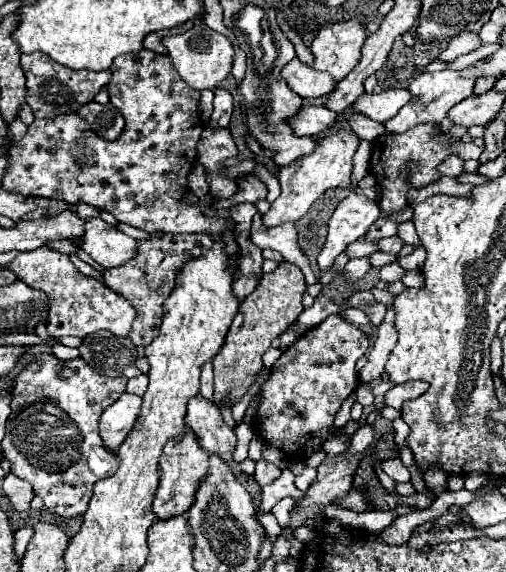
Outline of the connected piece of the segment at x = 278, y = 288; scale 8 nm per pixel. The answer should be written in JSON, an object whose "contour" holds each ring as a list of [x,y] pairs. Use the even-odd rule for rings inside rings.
{"contour":[[[281,262],[279,268],[271,274],[263,274],[259,286],[255,292],[251,292],[239,308],[239,314],[235,316],[229,334],[225,338],[223,348],[219,350],[217,358],[213,360],[213,372],[215,372],[215,386],[213,386],[213,400],[217,406],[225,404],[237,404],[249,388],[255,384],[257,374],[261,372],[261,356],[269,350],[271,340],[275,336],[281,336],[303,312],[301,296],[305,292],[305,278],[301,270],[289,262]]]}

